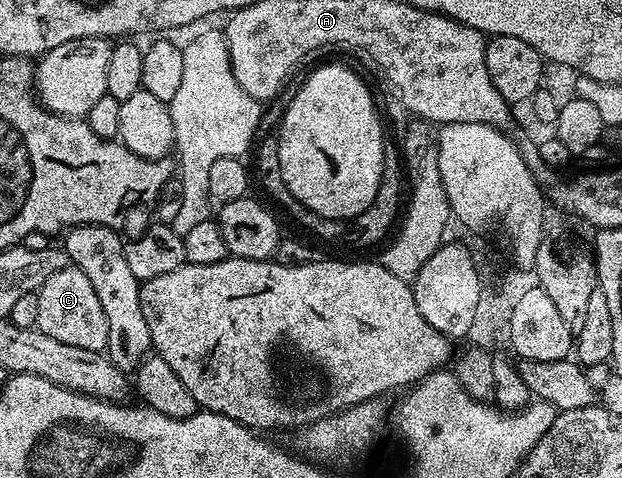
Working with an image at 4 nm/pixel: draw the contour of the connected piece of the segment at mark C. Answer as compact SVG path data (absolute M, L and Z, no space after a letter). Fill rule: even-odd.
M70 264L61 268L61 272L53 272L53 276L49 276L45 284L41 284L36 298L35 326L38 330L53 336L53 340L62 340L65 344L91 346L98 338L100 341L100 328L105 327L105 311L97 301L97 291L93 289L93 284L89 284L85 272L81 272L76 266Z

